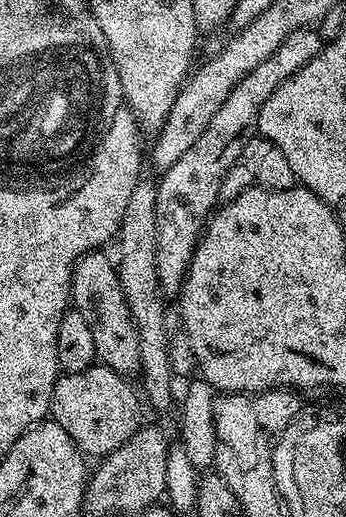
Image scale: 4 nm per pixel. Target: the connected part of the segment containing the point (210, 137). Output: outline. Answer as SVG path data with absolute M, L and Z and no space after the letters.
M314 26L292 30L292 34L288 34L288 38L284 38L284 42L280 42L280 46L276 46L276 50L272 50L272 54L260 62L256 70L248 73L232 90L232 94L228 94L224 106L216 110L216 118L208 122L208 130L200 134L196 146L191 146L180 162L175 162L169 170L161 173L156 194L158 281L167 297L174 298L181 293L203 227L219 207L218 195L222 192L222 183L230 167L241 161L245 144L258 132L258 119L264 102L268 102L268 98L272 98L272 94L284 86L292 74L296 74L308 61L316 58L316 54L322 52L324 39L318 30Z

